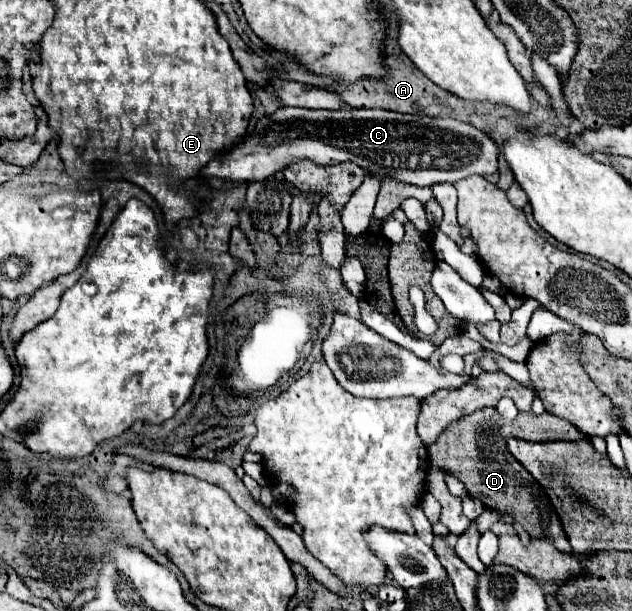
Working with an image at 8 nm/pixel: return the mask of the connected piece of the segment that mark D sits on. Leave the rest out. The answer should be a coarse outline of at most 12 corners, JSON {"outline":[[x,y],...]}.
{"outline":[[486,407],[428,447],[434,467],[530,537],[570,553],[546,491],[508,451],[586,435],[550,413]]}

